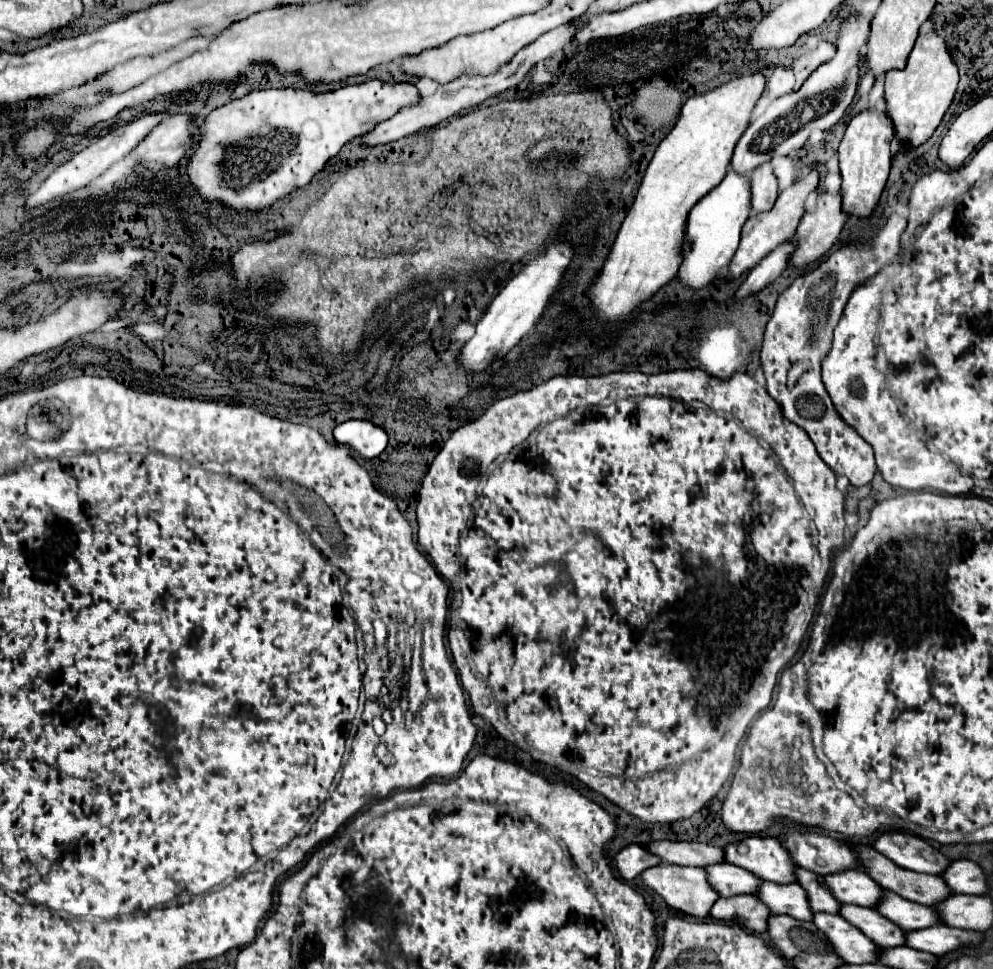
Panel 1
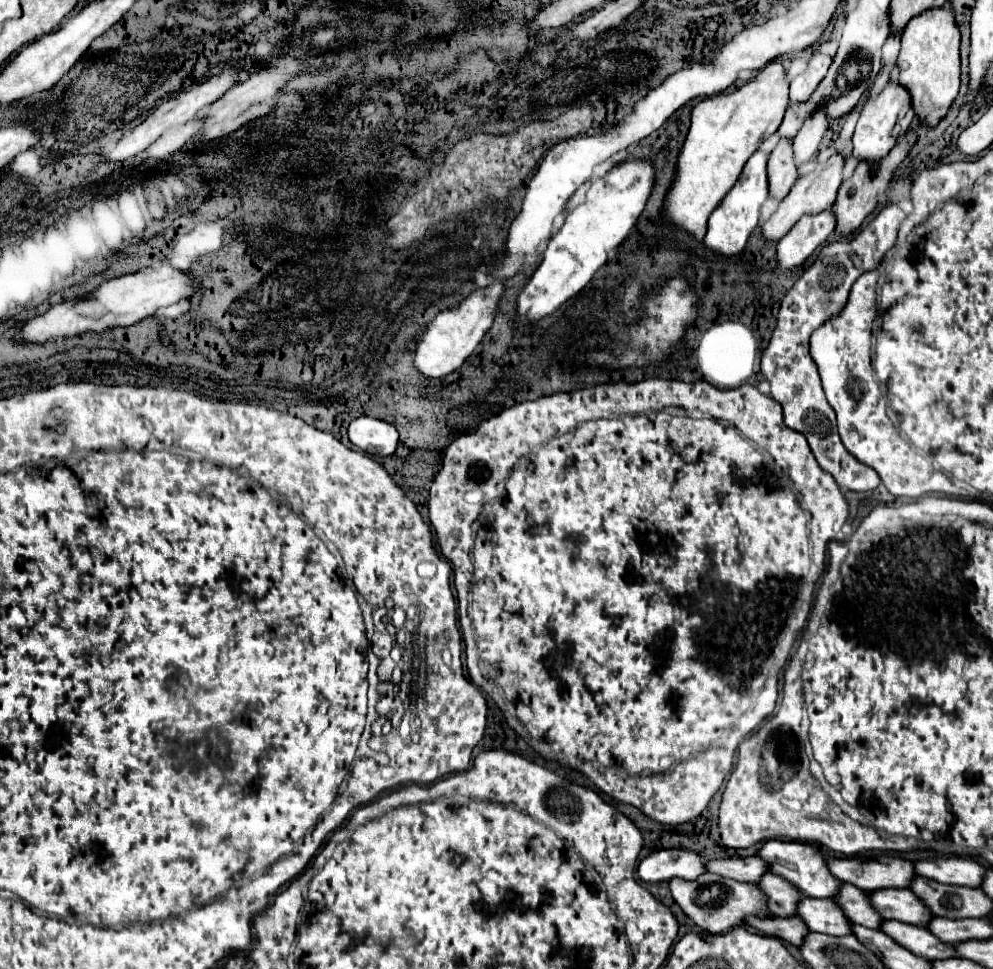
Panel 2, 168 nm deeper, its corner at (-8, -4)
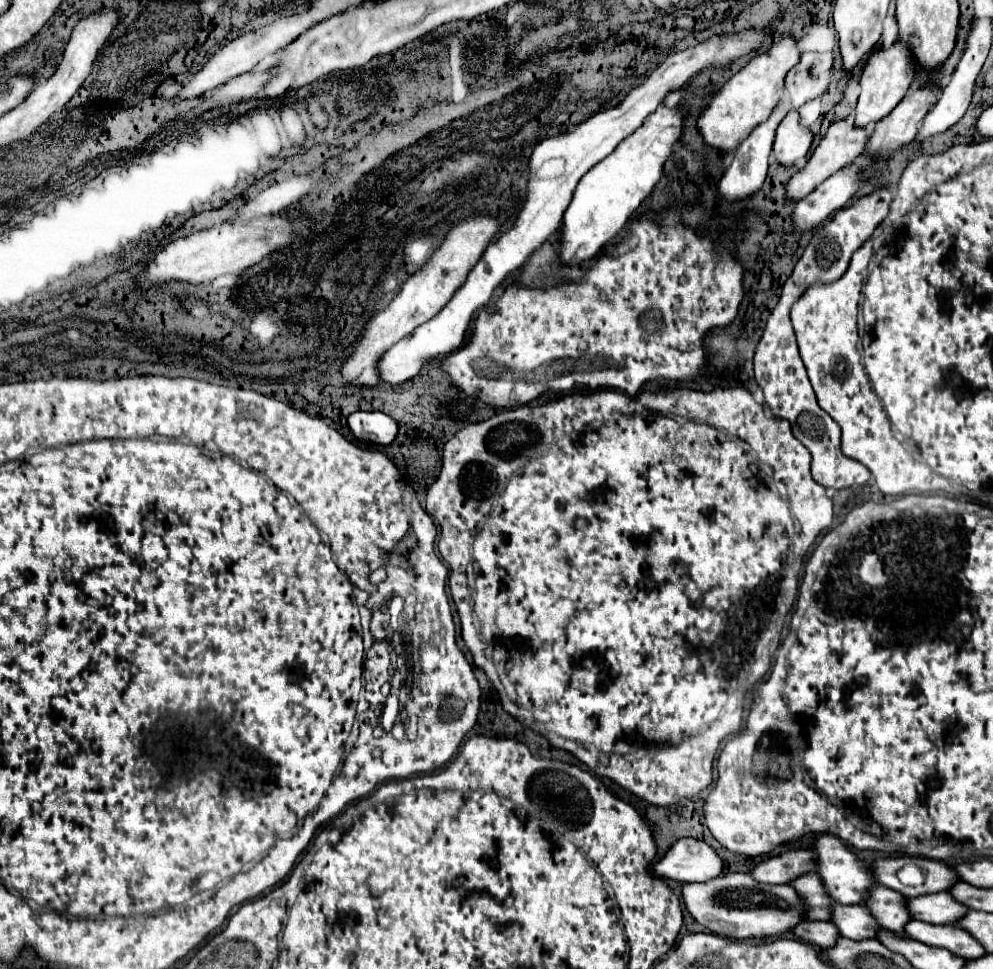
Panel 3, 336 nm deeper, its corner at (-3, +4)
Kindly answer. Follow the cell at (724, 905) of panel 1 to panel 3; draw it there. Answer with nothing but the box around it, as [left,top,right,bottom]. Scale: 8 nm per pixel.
[791,920,839,948]

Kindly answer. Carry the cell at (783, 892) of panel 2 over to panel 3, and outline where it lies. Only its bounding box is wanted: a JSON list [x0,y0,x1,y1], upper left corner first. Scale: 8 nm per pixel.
[789,874,833,920]

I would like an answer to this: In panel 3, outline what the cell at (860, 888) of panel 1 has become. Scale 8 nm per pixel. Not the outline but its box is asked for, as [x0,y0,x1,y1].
[905,892,967,924]

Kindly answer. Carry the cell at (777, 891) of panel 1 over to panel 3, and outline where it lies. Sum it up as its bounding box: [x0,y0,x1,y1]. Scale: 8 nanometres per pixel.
[831,904,879,940]

